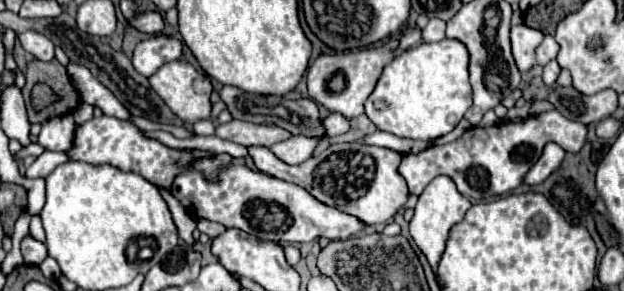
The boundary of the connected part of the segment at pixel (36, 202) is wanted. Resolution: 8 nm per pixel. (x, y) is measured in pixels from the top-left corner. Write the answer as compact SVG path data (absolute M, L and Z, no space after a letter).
M23 177L21 185L29 193L27 213L29 215L39 215L41 209L43 209L43 205L45 205L45 181L43 179L27 179L27 177Z

